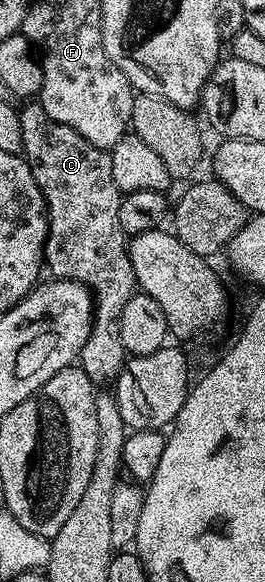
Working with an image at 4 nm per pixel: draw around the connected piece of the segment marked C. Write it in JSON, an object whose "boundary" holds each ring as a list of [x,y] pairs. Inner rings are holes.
{"boundary":[[[41,104],[23,105],[26,106],[20,109],[20,131],[24,134],[22,153],[46,201],[45,260],[62,261],[61,276],[86,286],[94,299],[94,322],[80,354],[80,368],[96,383],[113,382],[128,357],[120,339],[120,315],[128,299],[134,297],[138,280],[132,271],[126,232],[120,227],[123,194],[112,179],[112,159],[107,150],[88,143],[88,139],[72,131],[72,127],[56,123],[56,119],[42,110]]]}

